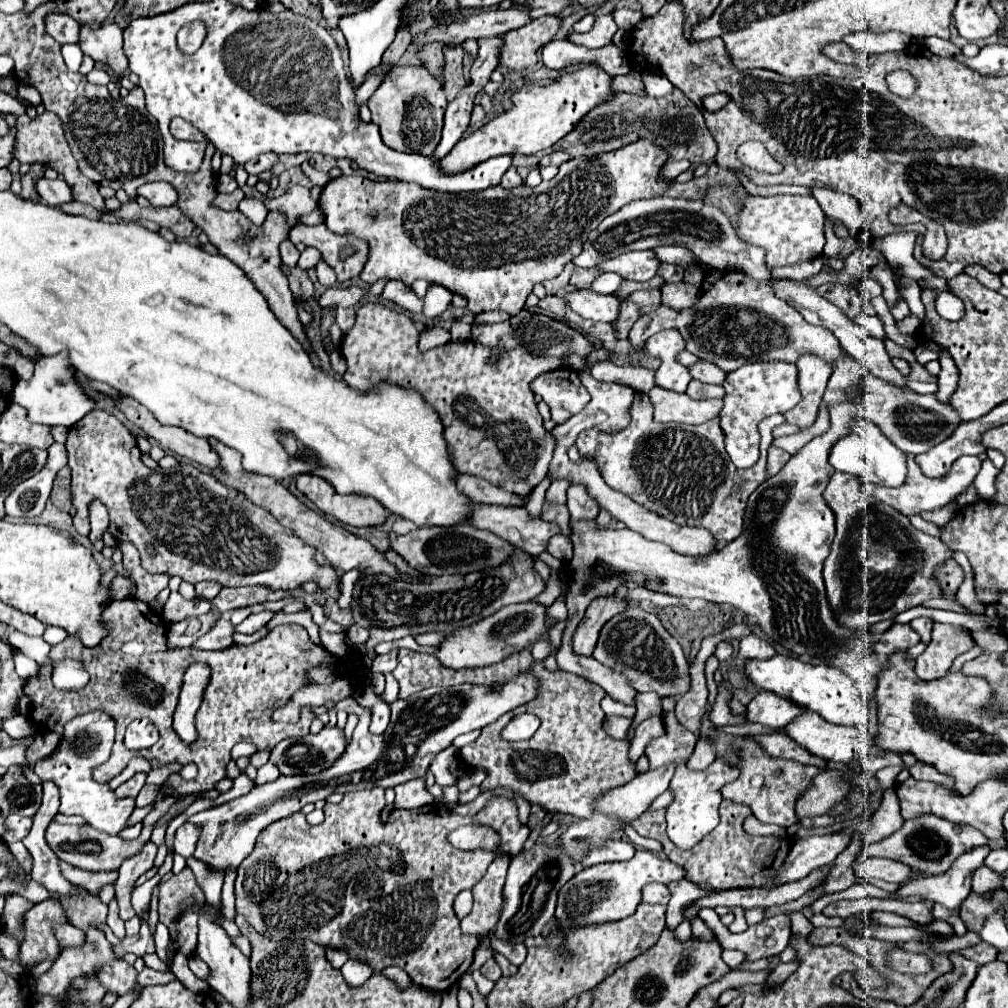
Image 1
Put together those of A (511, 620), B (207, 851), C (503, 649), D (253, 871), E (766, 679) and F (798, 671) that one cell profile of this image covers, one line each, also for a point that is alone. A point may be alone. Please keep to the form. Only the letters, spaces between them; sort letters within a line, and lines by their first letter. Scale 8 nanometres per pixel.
A C
B
D
E F

